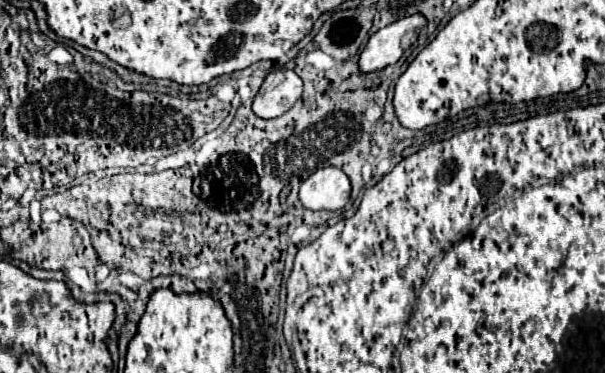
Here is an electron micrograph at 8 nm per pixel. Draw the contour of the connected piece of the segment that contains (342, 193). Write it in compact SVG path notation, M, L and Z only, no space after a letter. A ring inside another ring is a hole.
M324 167L300 185L300 201L308 209L336 211L350 199L350 179L338 167Z

